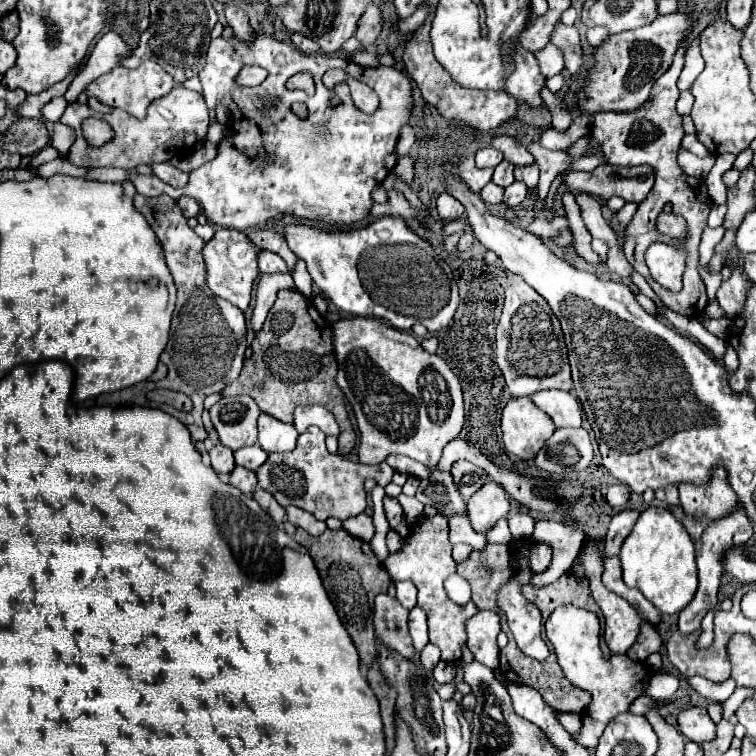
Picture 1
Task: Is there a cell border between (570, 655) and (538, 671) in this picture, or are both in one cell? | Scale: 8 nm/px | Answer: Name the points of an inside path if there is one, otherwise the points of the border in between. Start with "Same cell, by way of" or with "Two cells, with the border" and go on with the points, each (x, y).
Two cells, with the border (556, 656), (558, 664), (562, 669), (563, 675), (570, 681), (570, 684), (573, 684), (575, 687), (578, 687), (579, 691), (586, 692)

